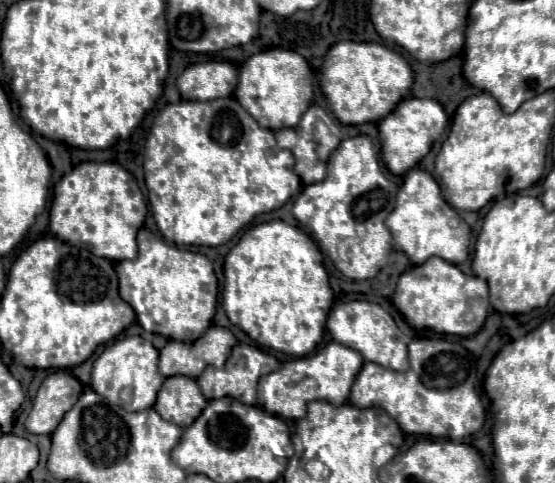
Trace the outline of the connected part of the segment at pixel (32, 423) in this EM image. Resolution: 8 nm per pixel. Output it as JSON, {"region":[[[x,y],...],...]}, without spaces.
{"region":[[[67,372],[49,374],[37,390],[25,428],[31,434],[51,434],[81,392],[83,386],[75,376]]]}

